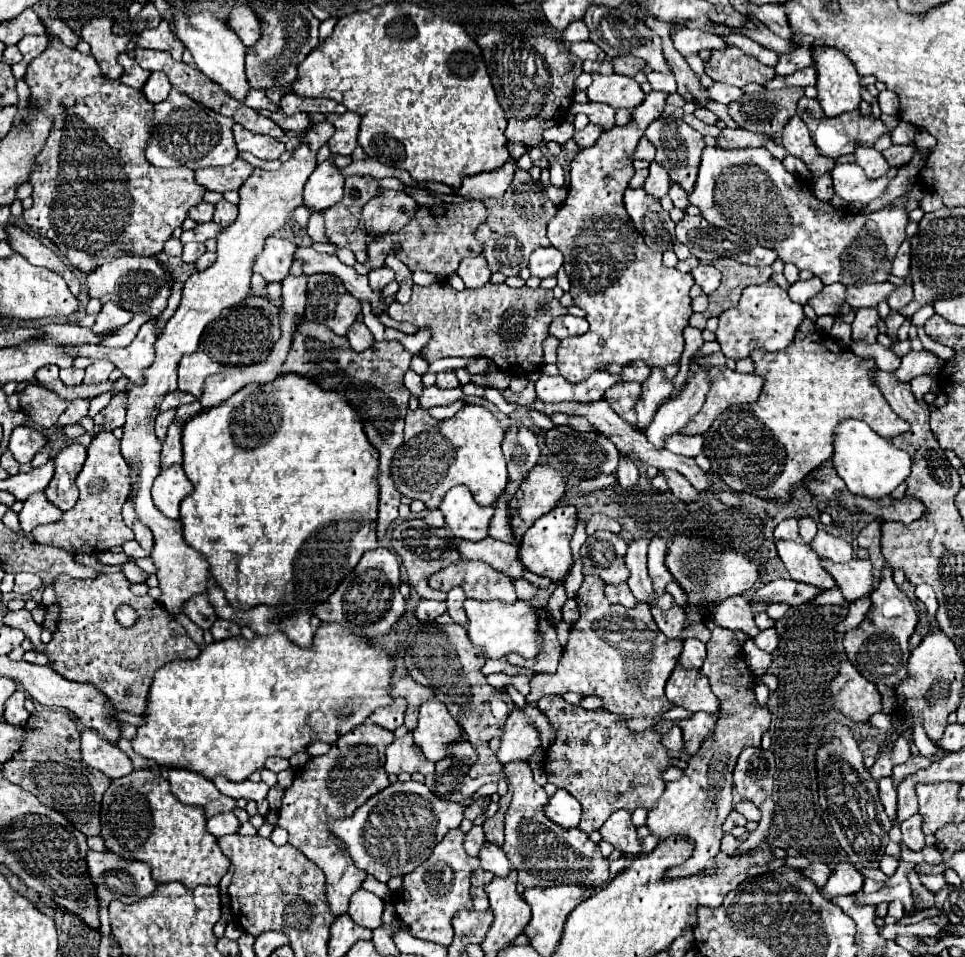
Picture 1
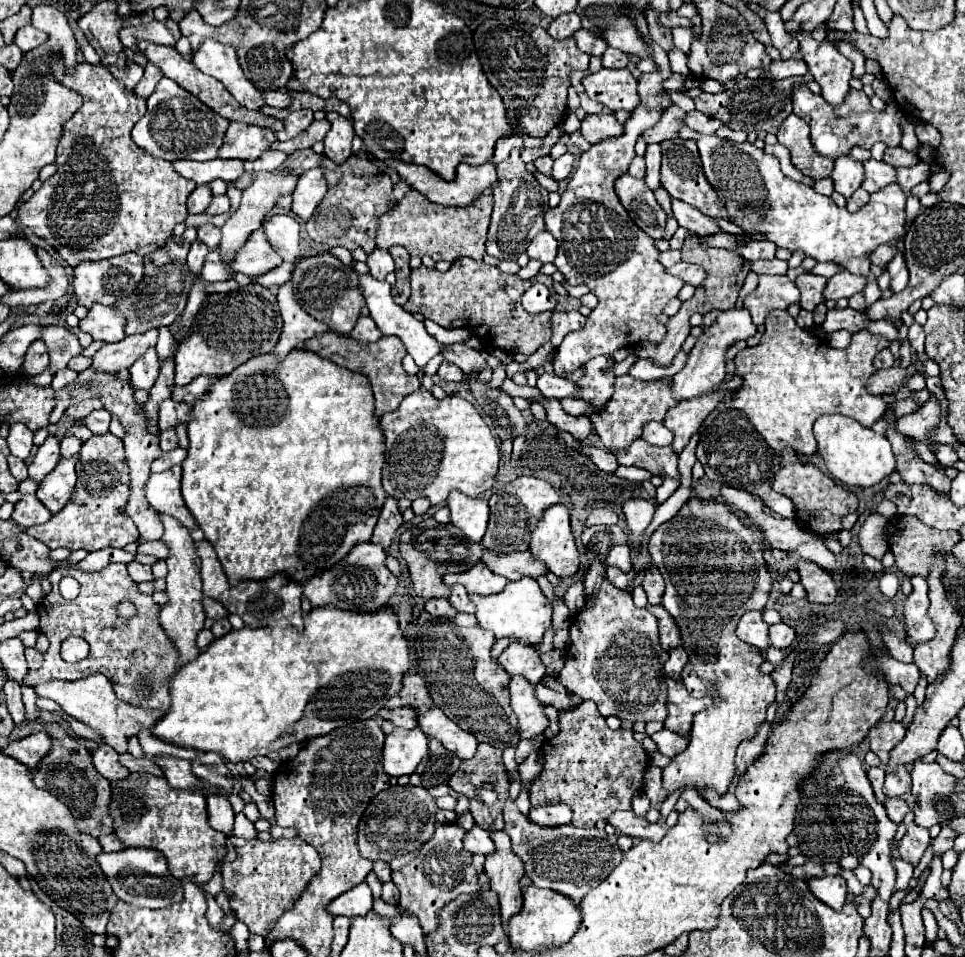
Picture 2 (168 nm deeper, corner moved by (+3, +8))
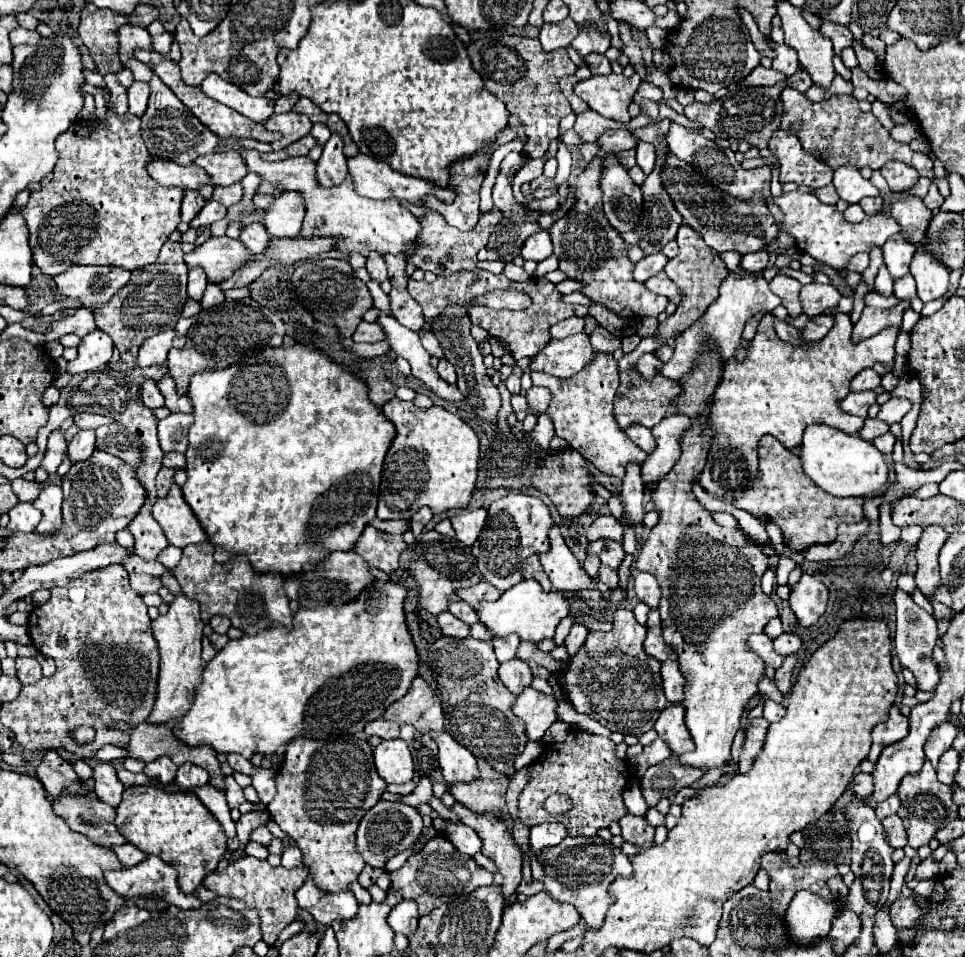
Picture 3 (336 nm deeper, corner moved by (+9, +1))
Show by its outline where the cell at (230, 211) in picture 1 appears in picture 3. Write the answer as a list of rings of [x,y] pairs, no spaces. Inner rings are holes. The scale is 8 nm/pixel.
[[[206,201],[206,205],[202,207],[202,211],[190,221],[190,227],[198,229],[198,227],[204,227],[204,225],[212,225],[220,219],[226,217],[226,207],[218,201]]]

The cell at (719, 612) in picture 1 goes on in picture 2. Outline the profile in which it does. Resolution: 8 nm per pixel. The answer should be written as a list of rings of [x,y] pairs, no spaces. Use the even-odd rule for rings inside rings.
[[[756,610],[746,612],[738,622],[736,634],[740,640],[756,646],[758,650],[766,650],[772,646],[768,638],[768,624],[762,620],[762,612],[756,612]]]

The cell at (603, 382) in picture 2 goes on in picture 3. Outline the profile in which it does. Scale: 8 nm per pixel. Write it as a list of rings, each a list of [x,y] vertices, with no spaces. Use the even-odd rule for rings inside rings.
[[[598,353],[594,365],[586,365],[586,369],[582,369],[582,373],[576,373],[574,377],[558,379],[548,373],[532,373],[532,383],[544,385],[552,391],[552,403],[548,407],[548,415],[552,417],[556,435],[566,439],[572,445],[572,449],[576,449],[586,461],[596,465],[602,473],[622,481],[626,475],[626,467],[630,463],[642,465],[648,453],[638,449],[638,445],[634,445],[624,435],[624,431],[616,427],[612,413],[612,401],[620,383],[616,365],[618,363],[612,355]]]

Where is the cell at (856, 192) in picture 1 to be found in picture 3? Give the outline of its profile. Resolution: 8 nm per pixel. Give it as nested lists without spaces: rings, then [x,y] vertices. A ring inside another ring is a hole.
[[[844,165],[834,169],[834,179],[832,179],[840,199],[844,199],[846,203],[858,203],[864,197],[876,197],[878,189],[860,175],[860,171],[856,167]]]

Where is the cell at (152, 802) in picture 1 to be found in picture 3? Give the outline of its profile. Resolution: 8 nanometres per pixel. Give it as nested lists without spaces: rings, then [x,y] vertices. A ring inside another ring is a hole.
[[[128,787],[122,803],[116,807],[118,833],[144,851],[146,855],[158,855],[178,871],[178,885],[182,893],[194,893],[202,879],[216,869],[226,853],[226,835],[212,813],[204,809],[196,795],[164,793],[156,787]]]

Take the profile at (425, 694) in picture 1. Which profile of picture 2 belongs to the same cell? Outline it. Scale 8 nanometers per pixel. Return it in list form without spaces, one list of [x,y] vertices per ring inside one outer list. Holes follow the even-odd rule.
[[[410,708],[382,709],[377,715],[385,720],[390,720],[394,726],[400,726],[400,728],[406,728],[406,730],[416,728],[416,714]]]

